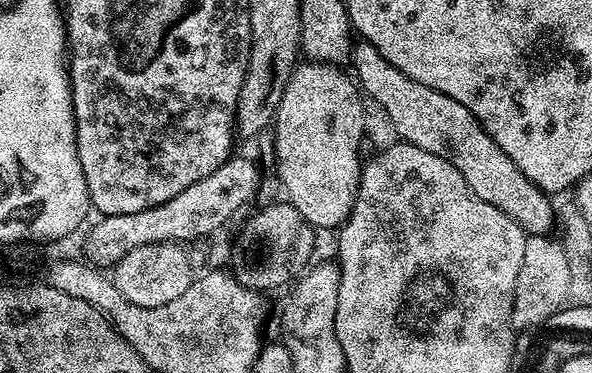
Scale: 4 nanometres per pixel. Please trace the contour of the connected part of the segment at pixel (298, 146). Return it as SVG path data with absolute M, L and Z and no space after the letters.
M298 63L283 90L277 118L271 128L273 152L277 155L277 176L285 187L284 199L299 210L303 219L317 230L340 229L351 214L351 206L357 197L357 187L361 181L363 159L359 154L359 140L367 132L365 108L361 105L362 97L354 77L348 71L341 71L345 70L335 64Z

